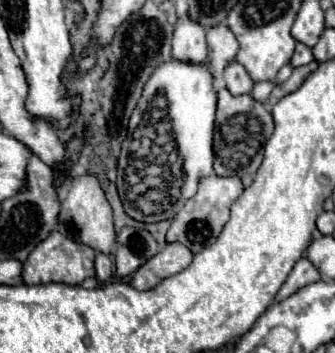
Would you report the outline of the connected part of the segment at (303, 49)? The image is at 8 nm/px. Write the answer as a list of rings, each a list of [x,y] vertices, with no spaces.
[[[296,43],[296,51],[294,51],[294,57],[292,57],[292,65],[294,67],[300,67],[300,65],[308,65],[312,61],[312,49],[308,49],[308,45],[300,45]]]

